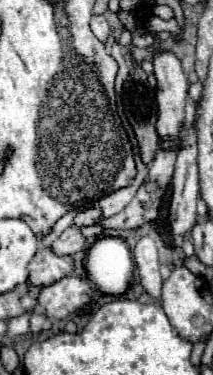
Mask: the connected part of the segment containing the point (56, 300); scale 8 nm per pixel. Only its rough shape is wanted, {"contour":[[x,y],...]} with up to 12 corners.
{"contour":[[66,275],[42,287],[38,303],[50,319],[66,319],[92,299],[88,279]]}

